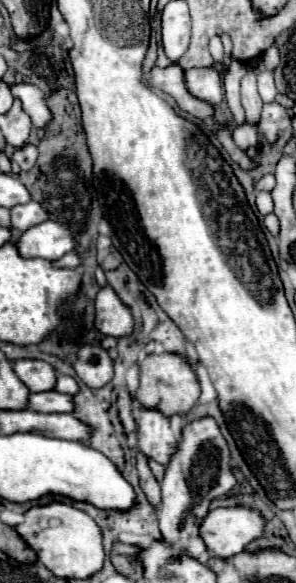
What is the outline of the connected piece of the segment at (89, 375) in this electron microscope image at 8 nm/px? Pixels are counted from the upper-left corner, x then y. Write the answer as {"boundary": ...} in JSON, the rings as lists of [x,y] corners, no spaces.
{"boundary":[[[83,345],[77,353],[73,369],[77,371],[79,379],[91,389],[99,389],[113,379],[113,361],[103,347]]]}

